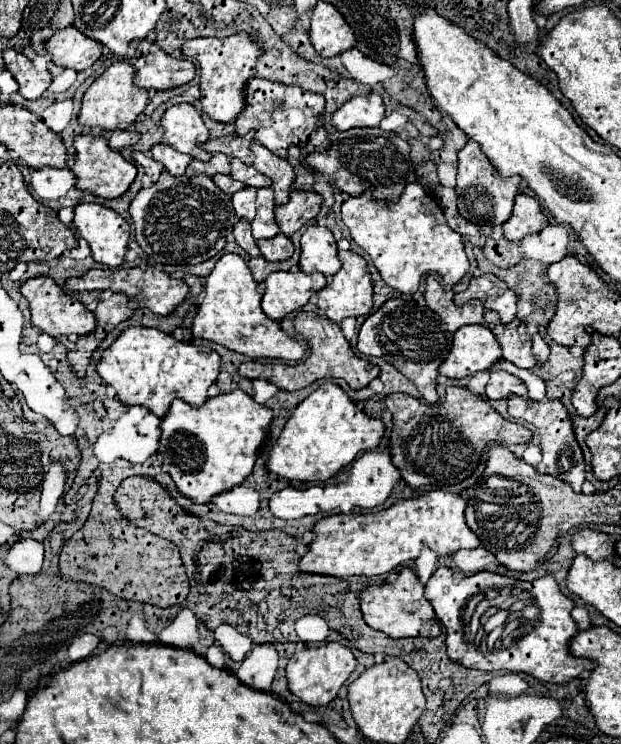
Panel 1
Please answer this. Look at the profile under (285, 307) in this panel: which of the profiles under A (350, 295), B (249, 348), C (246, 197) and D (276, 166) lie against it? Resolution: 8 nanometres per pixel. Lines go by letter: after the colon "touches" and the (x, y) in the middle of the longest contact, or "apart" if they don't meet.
A: touches (321, 287)
B: touches (265, 313)
C: apart
D: apart

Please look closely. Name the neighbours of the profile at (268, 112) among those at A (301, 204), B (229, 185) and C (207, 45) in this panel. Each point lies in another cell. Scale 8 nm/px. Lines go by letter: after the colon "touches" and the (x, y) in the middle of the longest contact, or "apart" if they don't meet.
A: apart
B: apart
C: touches (243, 98)

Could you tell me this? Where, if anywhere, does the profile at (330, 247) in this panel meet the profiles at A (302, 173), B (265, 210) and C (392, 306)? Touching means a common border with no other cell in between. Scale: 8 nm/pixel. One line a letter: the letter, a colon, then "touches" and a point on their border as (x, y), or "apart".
A: apart
B: apart
C: apart

